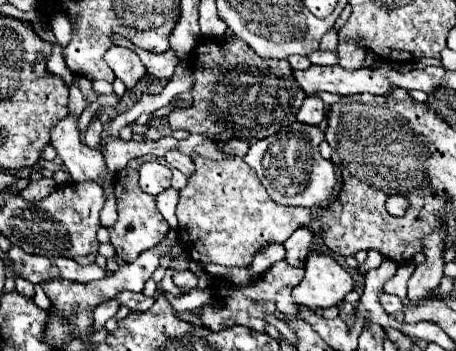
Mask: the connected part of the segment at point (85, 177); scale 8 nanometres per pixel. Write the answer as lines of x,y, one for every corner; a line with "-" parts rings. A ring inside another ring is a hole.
77,79
73,81
71,85
71,99
69,99
69,117
65,117
63,121
57,121
53,127
51,127
51,145
55,147
57,155
61,157
63,165
69,169
73,181
95,181
99,185
111,185
113,183
113,173
107,171
107,165
105,165
105,157
97,151
97,149
91,149
87,147
85,143
81,143
81,131
79,131
79,115
83,113
83,109
87,107
87,99
85,95
77,89

